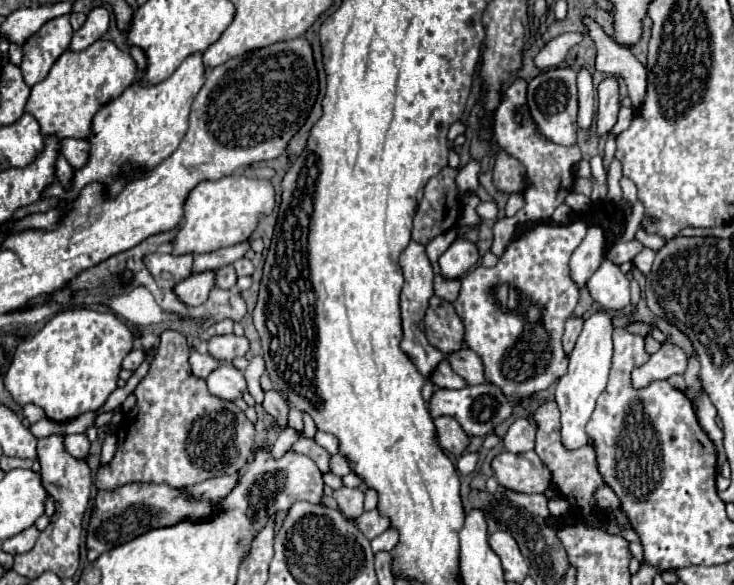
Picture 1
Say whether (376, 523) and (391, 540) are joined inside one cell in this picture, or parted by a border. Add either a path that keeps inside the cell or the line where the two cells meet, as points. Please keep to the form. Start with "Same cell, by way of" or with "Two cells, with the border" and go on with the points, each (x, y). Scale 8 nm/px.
Two cells, with the border (371, 541), (374, 540), (374, 538), (377, 538), (380, 534), (382, 534), (382, 532), (385, 532), (391, 525)

